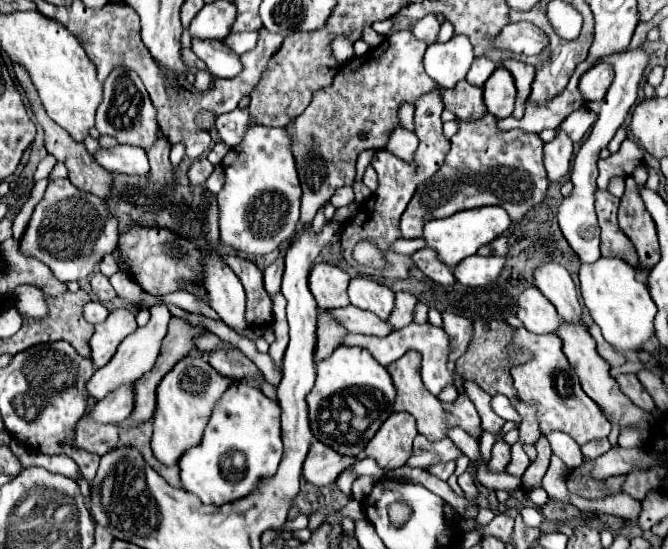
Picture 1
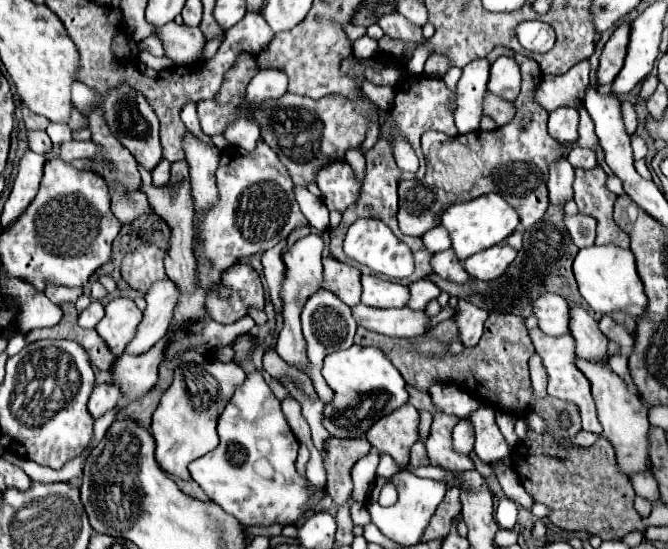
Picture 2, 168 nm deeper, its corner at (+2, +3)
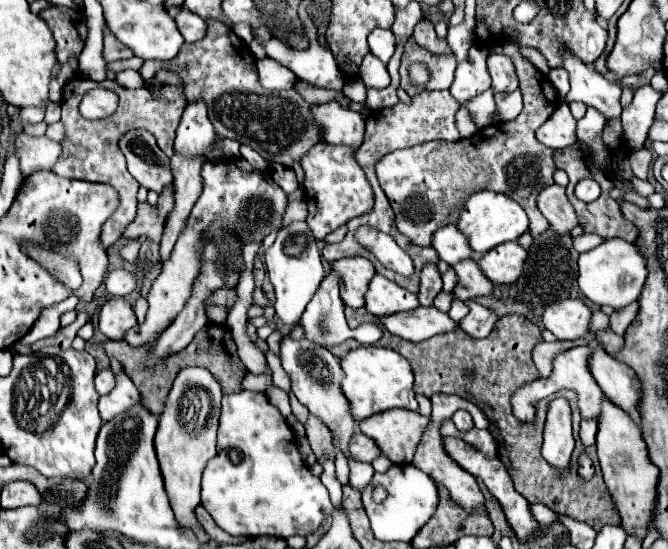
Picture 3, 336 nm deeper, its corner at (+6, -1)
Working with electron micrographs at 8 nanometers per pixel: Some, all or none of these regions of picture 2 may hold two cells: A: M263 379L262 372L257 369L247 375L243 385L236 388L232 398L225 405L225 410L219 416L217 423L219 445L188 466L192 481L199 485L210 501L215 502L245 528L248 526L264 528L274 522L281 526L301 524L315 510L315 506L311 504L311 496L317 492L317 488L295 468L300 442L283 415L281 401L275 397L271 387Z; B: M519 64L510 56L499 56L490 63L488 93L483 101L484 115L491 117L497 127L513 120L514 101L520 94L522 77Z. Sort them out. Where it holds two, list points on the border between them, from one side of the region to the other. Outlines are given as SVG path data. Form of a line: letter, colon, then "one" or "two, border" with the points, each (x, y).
A: one
B: two, border (488, 92), (491, 91), (502, 98), (513, 101)

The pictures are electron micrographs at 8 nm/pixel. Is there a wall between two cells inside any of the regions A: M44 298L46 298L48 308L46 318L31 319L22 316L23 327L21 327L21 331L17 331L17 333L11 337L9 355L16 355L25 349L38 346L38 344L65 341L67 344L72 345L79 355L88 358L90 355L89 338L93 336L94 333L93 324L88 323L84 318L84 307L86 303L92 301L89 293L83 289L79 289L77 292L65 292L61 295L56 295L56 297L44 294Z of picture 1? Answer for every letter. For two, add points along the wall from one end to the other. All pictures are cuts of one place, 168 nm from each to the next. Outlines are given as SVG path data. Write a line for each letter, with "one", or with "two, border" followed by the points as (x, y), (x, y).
A: one

